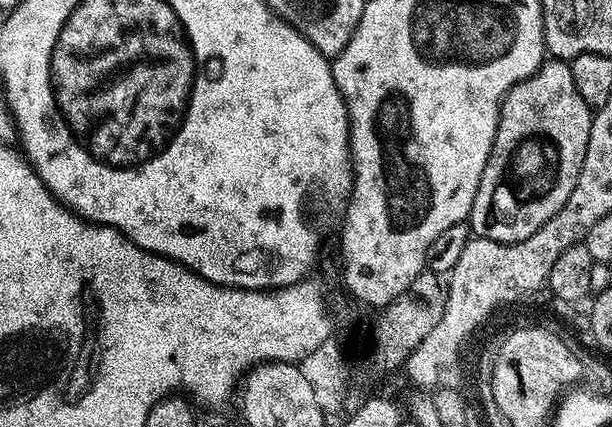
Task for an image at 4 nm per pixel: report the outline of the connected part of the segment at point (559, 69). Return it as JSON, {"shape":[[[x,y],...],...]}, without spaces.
{"shape":[[[564,60],[541,62],[531,76],[516,83],[505,94],[500,104],[494,144],[490,148],[486,168],[482,168],[478,192],[467,217],[471,233],[475,237],[495,242],[521,242],[534,236],[534,232],[538,232],[538,228],[542,228],[550,216],[560,211],[570,192],[574,192],[578,172],[582,172],[582,160],[586,160],[586,144],[590,144],[593,113],[593,107],[588,106],[582,96],[578,96],[578,88],[574,88],[572,67]]]}

